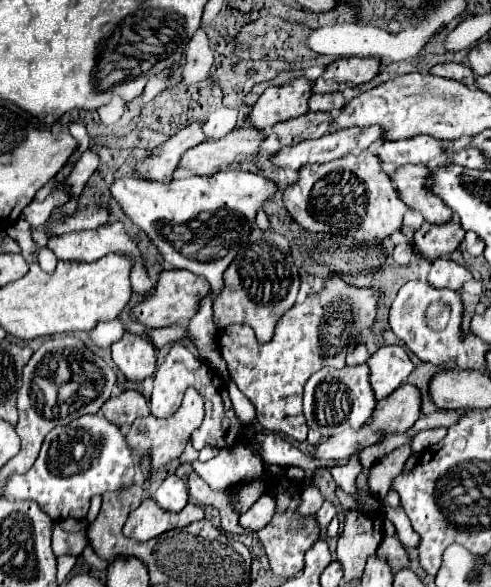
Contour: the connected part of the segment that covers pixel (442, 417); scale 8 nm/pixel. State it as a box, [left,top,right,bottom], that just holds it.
[408,412,462,436]

